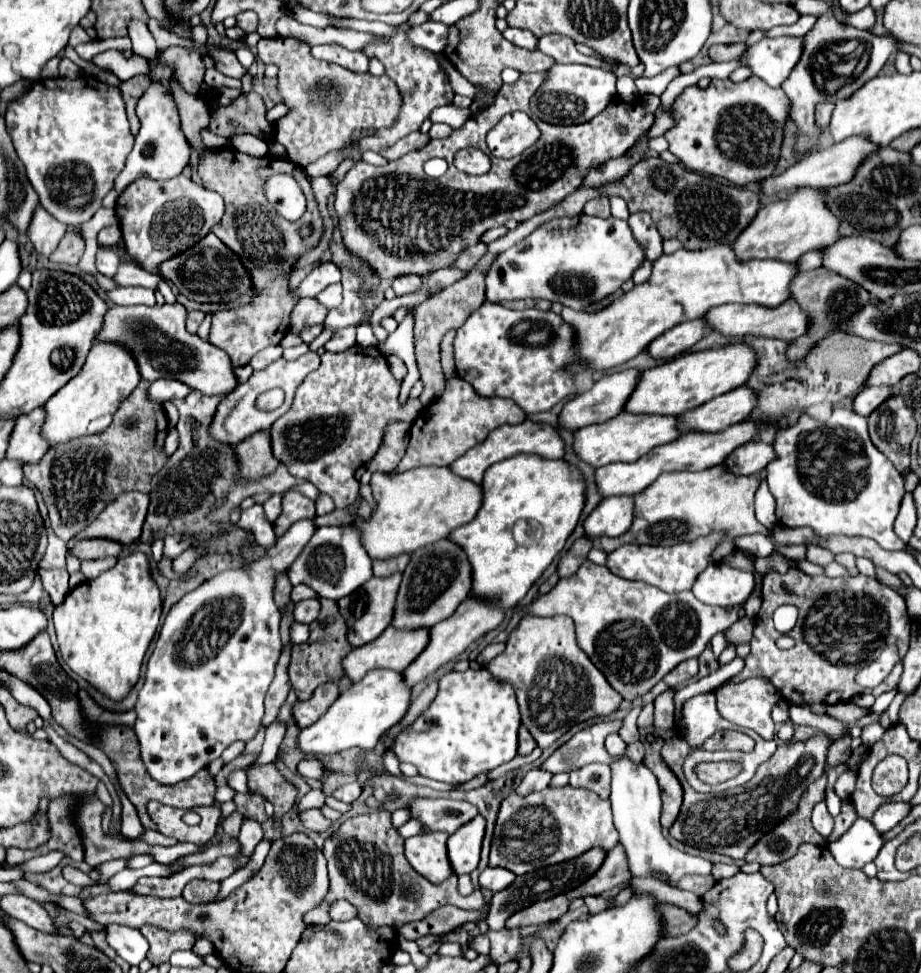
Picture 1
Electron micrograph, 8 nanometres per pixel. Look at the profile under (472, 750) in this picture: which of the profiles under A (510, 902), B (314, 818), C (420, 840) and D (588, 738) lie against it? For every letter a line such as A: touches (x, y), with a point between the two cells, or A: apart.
A: apart
B: apart
C: apart
D: apart

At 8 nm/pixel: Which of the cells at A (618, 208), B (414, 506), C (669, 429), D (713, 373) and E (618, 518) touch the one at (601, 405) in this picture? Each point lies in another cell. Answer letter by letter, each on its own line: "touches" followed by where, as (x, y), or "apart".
A: apart
B: apart
C: touches (600, 422)
D: touches (632, 392)
E: apart

